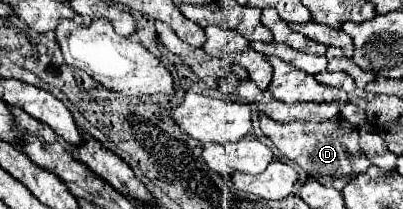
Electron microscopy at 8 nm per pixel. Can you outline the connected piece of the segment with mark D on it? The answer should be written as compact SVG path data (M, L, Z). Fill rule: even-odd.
M259 115L259 125L263 135L271 139L289 161L303 167L311 177L315 177L325 187L343 189L343 185L351 181L351 177L359 175L371 165L359 147L357 129L343 117L329 119L327 123L299 123L299 121L277 123L267 115Z

